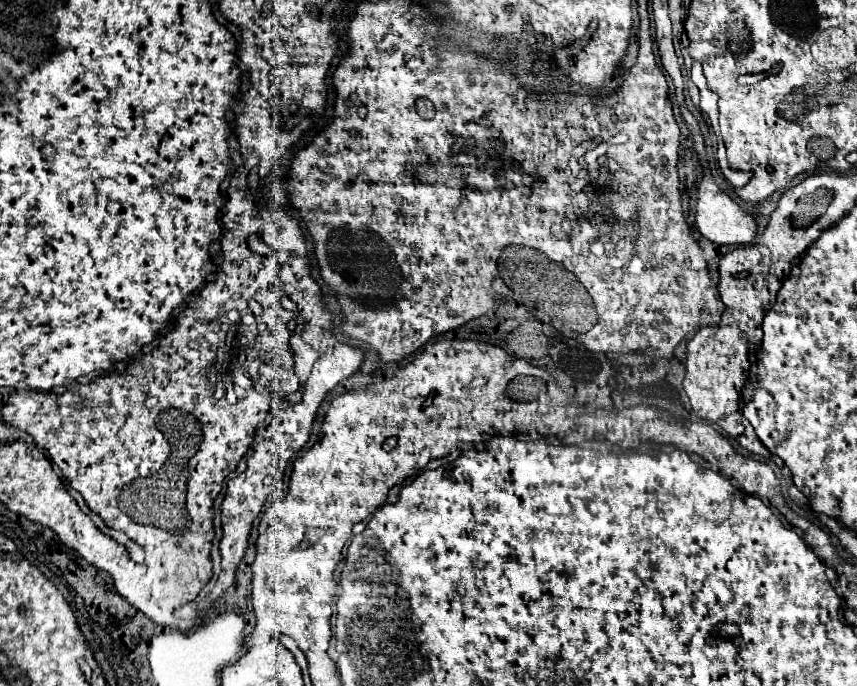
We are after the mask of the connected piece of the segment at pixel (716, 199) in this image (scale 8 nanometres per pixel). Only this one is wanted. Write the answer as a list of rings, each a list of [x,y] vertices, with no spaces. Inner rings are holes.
[[[703,175],[703,181],[697,189],[697,211],[695,211],[695,225],[699,233],[717,243],[717,245],[735,245],[735,243],[751,243],[755,237],[755,219],[743,211],[735,201],[731,201],[713,181],[711,175]]]

